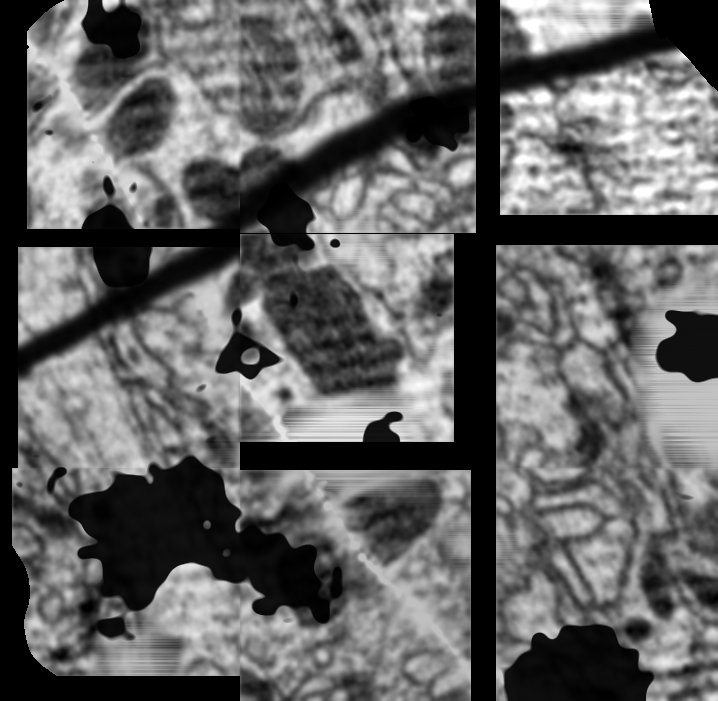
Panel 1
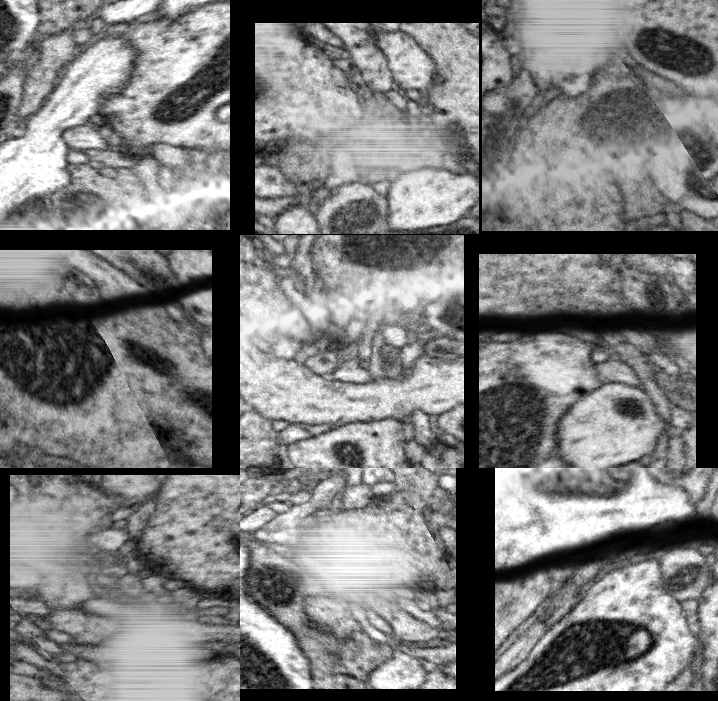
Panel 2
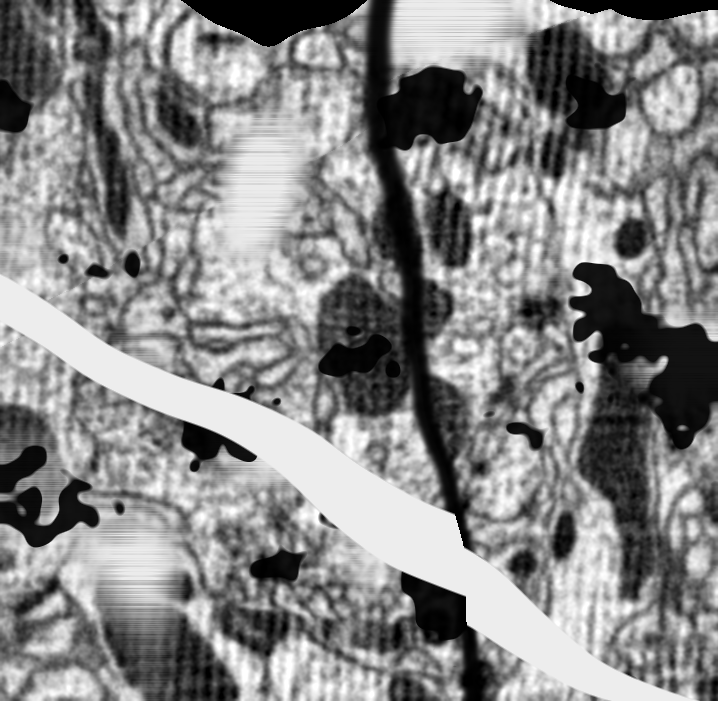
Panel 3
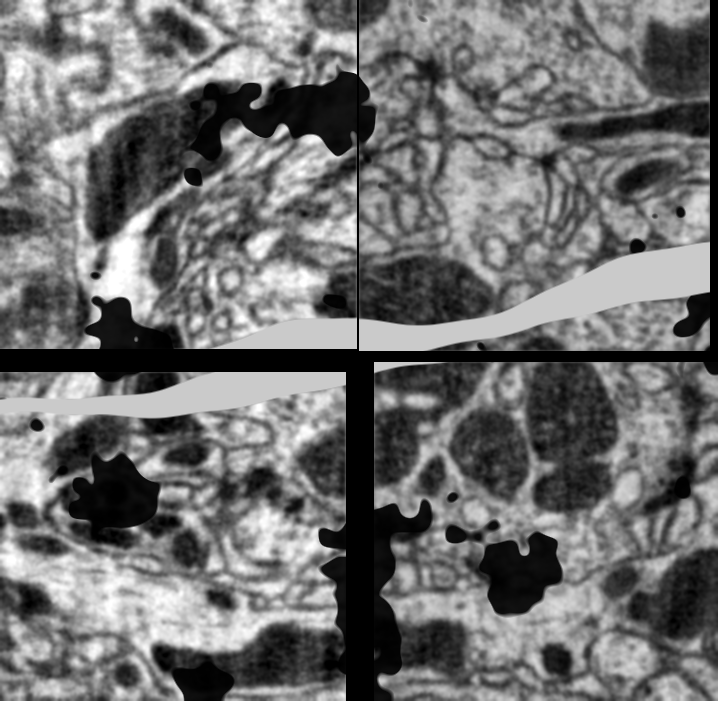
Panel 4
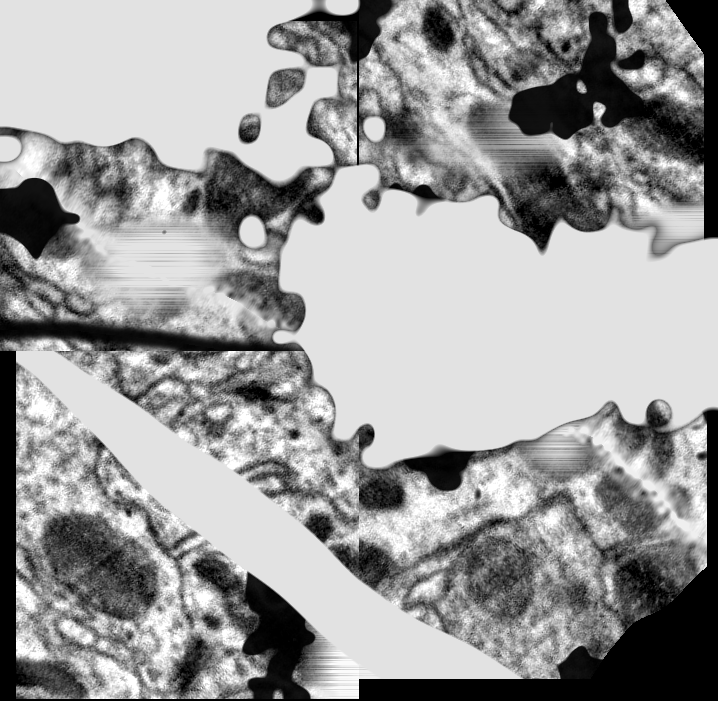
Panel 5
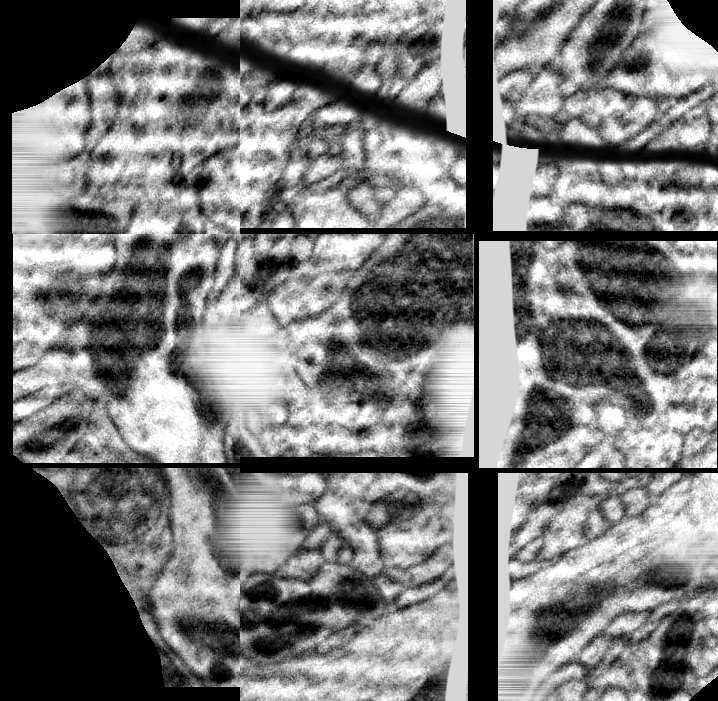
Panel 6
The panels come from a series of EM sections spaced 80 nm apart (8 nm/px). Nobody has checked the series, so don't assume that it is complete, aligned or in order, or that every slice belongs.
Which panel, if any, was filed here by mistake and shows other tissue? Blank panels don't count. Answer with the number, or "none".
2

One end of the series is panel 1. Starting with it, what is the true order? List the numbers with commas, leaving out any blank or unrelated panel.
1, 6, 4, 3, 5

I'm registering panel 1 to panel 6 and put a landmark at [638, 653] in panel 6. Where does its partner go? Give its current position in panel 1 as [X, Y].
[33, 468]

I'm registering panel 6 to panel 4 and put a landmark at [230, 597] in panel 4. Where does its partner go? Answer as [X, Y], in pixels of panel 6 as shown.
[429, 604]

